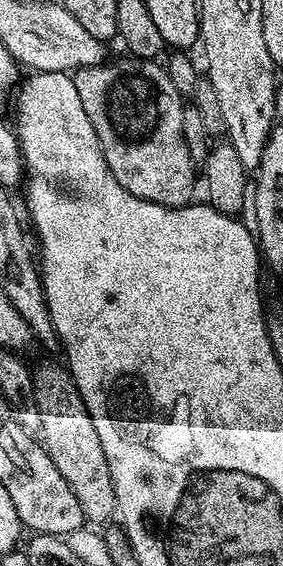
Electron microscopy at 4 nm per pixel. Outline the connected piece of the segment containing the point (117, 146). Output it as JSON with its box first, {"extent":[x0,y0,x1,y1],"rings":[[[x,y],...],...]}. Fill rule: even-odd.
{"extent":[71,55,198,209],"rings":[[[124,55],[121,61],[108,59],[103,64],[77,69],[71,74],[74,87],[78,87],[78,99],[82,99],[82,107],[86,107],[86,115],[94,127],[94,135],[98,135],[98,143],[102,147],[102,155],[118,183],[130,191],[138,199],[142,199],[142,167],[150,167],[148,183],[152,183],[154,203],[164,205],[168,209],[181,209],[183,205],[193,204],[192,192],[198,189],[198,169],[191,159],[183,137],[183,111],[185,98],[170,83],[170,75],[163,64],[155,60]]]}

